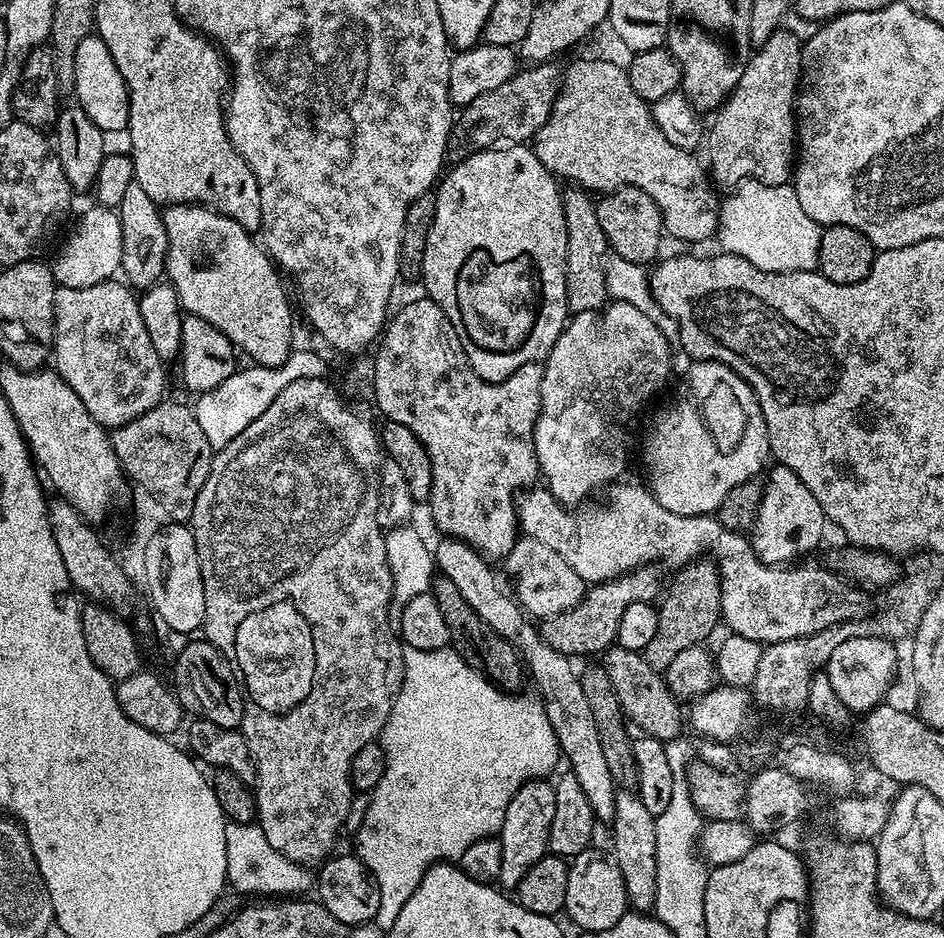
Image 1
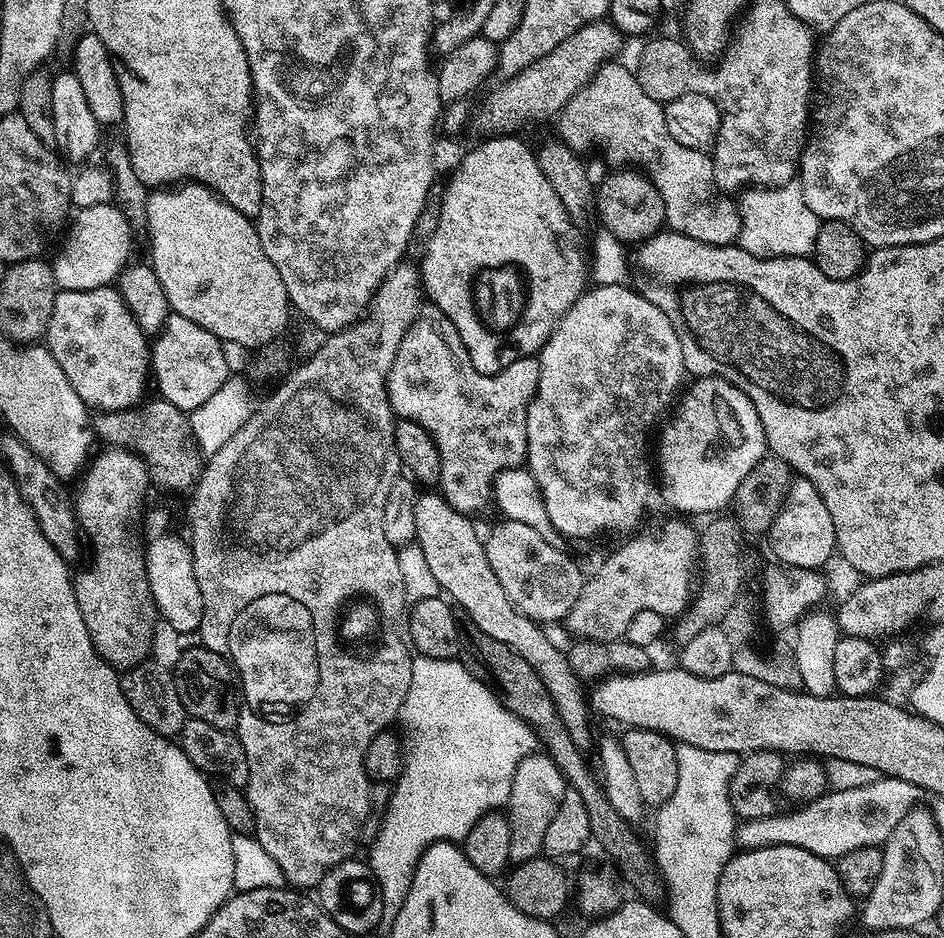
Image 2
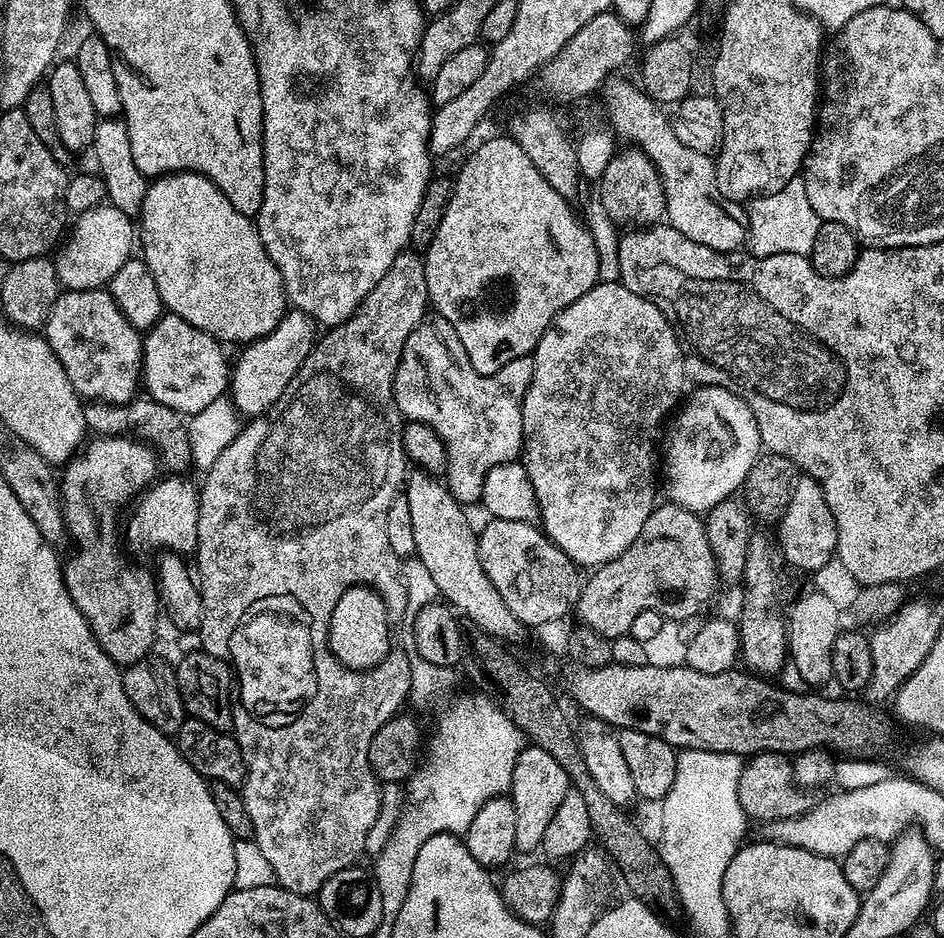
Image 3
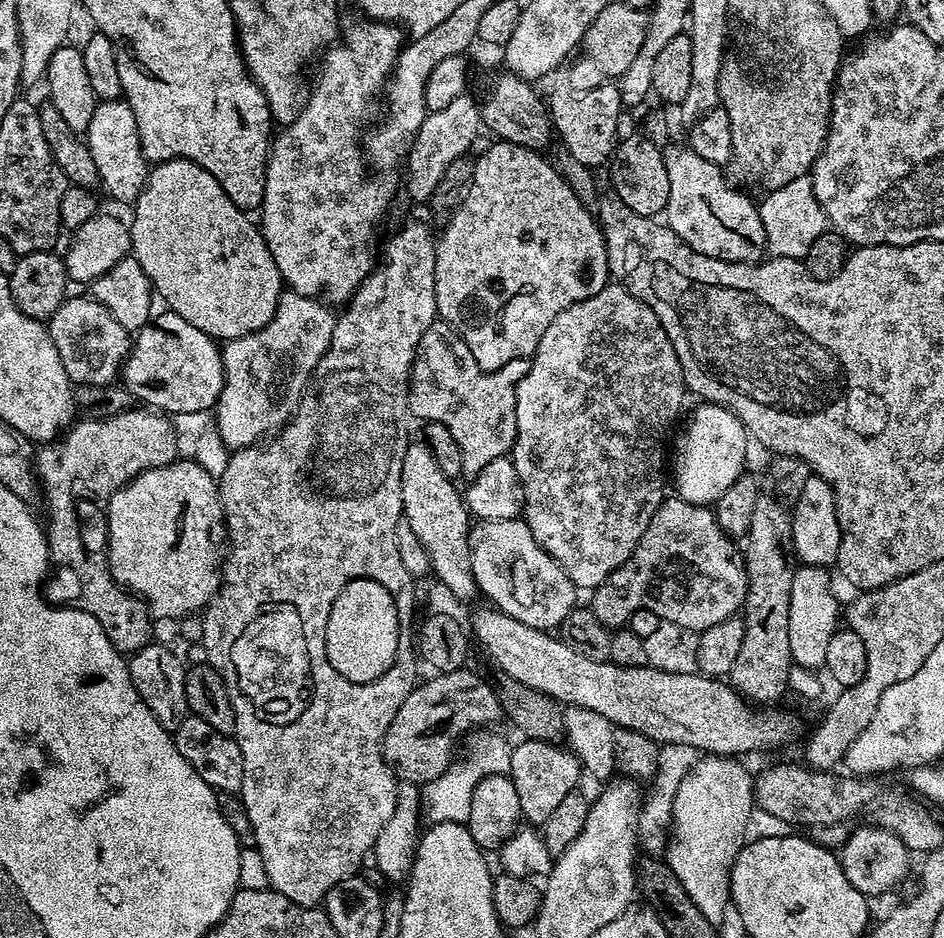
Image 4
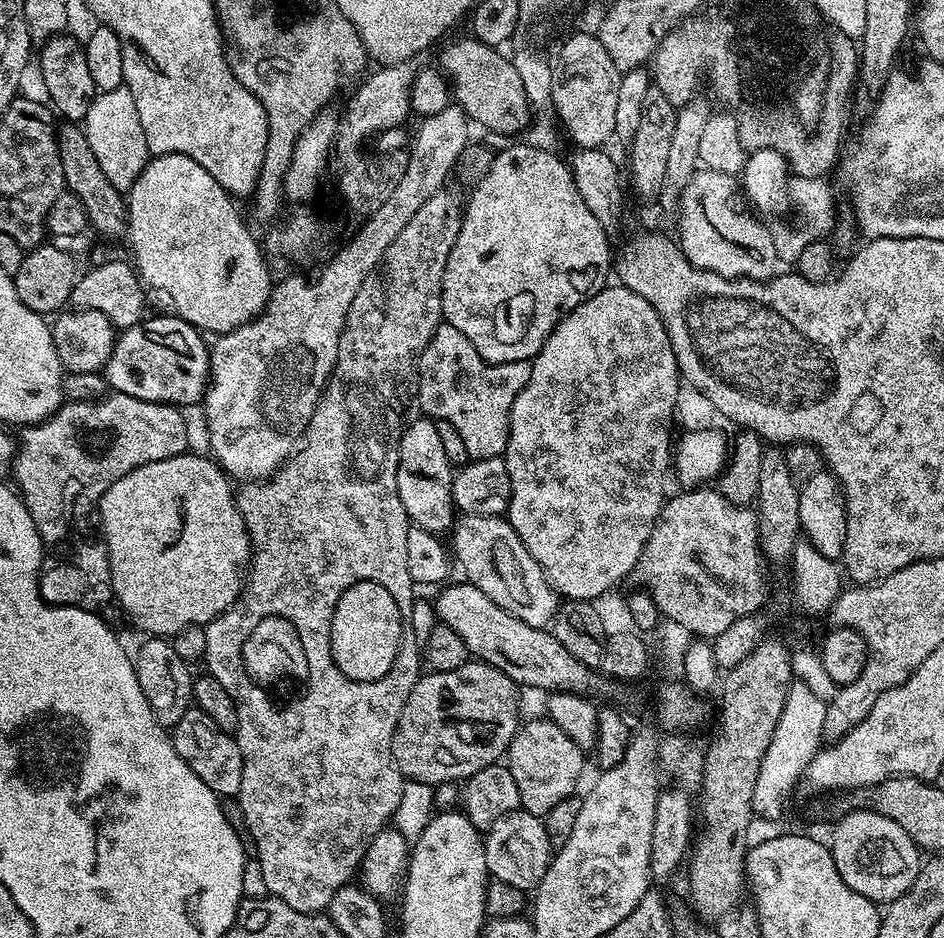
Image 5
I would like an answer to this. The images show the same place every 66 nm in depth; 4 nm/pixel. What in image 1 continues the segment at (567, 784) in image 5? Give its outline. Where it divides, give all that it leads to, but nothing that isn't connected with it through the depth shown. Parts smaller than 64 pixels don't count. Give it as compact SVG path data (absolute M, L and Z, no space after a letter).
M547 779L525 780L524 785L510 798L498 833L502 858L498 884L501 889L519 889L522 878L544 856L549 855L550 822L554 822L554 790Z

